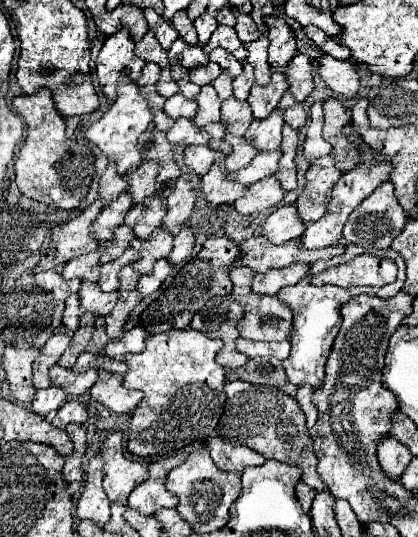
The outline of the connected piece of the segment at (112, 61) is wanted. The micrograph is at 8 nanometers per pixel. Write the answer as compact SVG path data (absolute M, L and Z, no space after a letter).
M121 28L105 40L95 60L97 64L95 74L99 80L99 88L107 96L109 102L117 98L117 82L121 74L127 74L133 82L137 82L141 68L145 66L145 62L133 54L133 48L135 44L129 36L129 30Z

